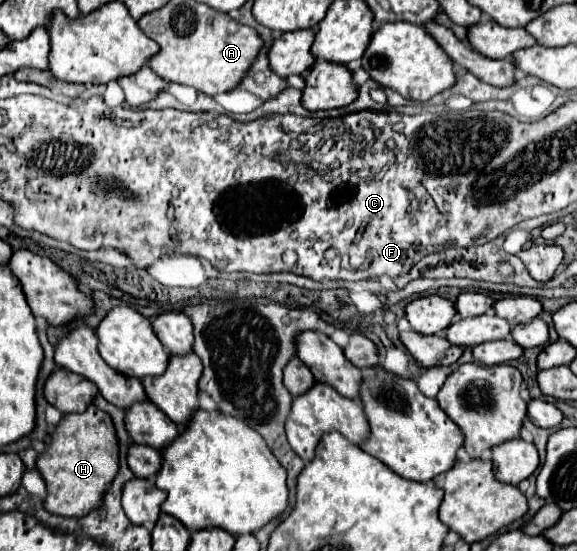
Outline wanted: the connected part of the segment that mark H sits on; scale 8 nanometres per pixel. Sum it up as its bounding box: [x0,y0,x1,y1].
[36,404,118,518]

